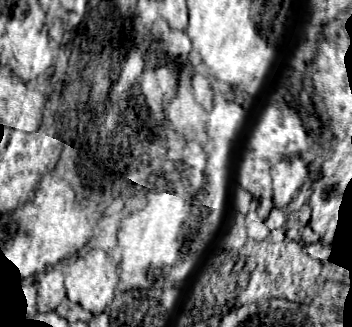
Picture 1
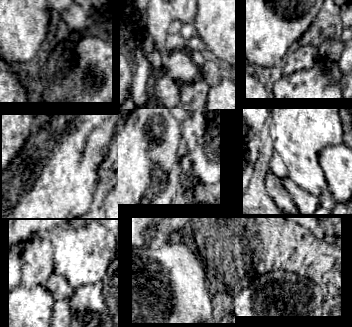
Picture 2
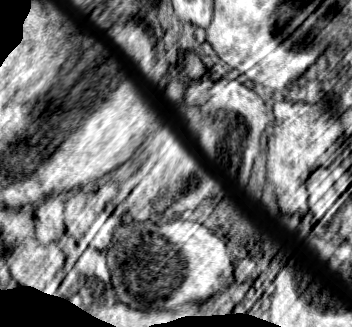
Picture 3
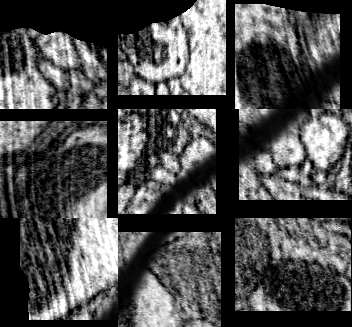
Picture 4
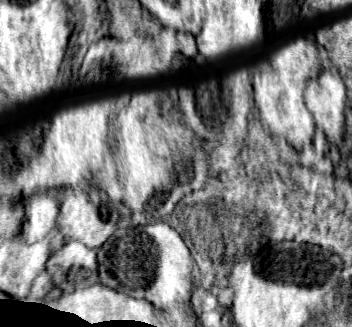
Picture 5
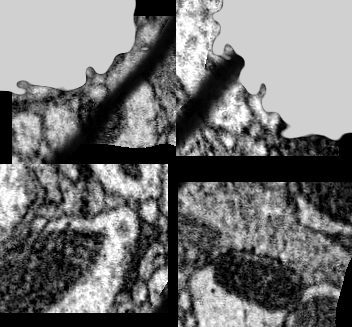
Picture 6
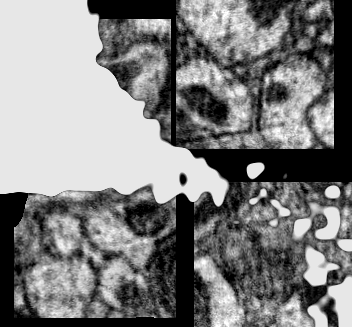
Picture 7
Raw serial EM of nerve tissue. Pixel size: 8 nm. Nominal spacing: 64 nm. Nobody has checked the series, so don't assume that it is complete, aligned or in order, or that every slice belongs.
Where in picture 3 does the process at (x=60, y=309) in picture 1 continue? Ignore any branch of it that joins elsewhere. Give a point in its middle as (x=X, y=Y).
(x=69, y=248)

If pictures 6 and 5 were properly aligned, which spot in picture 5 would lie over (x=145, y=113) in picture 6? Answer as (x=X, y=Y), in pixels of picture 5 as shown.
(x=178, y=268)

